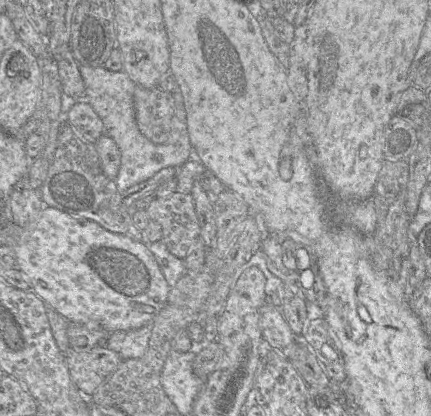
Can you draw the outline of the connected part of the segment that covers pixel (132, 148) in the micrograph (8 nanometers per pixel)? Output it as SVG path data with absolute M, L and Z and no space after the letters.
M79 65L79 71L85 85L84 100L102 119L106 134L117 144L121 153L121 164L115 179L118 190L123 193L129 188L152 178L164 168L179 168L176 175L176 192L190 194L193 184L206 171L206 168L194 157L187 129L187 115L179 86L171 92L174 99L174 115L168 140L164 144L154 144L139 130L134 112L134 91L136 84L124 72L112 72L105 67Z

